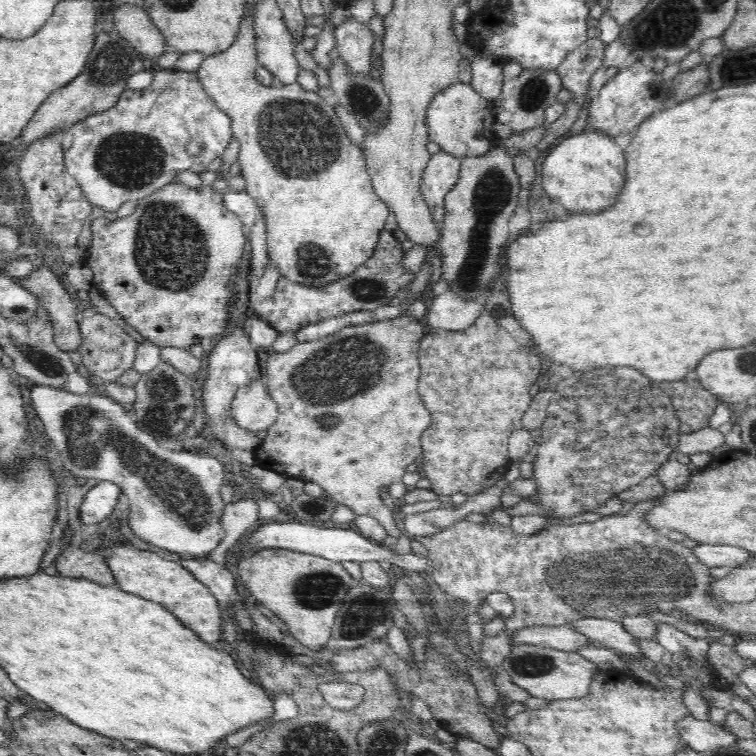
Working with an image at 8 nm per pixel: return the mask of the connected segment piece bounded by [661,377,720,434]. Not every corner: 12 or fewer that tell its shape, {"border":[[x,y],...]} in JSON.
{"border":[[699,380],[661,385],[676,407],[680,434],[709,426],[720,400]]}

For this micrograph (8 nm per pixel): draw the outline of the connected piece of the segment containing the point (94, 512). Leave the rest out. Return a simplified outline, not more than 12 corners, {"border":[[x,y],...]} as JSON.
{"border":[[104,480],[93,486],[80,507],[82,524],[110,518],[121,488]]}

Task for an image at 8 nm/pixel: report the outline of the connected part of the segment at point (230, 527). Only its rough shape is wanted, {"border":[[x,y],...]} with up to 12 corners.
{"border":[[240,499],[224,507],[224,543],[208,558],[224,566],[228,550],[258,525],[258,503]]}

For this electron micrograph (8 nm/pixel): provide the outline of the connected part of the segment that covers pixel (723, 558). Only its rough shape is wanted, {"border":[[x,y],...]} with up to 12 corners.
{"border":[[695,544],[695,557],[706,566],[730,569],[750,552],[729,544]]}

